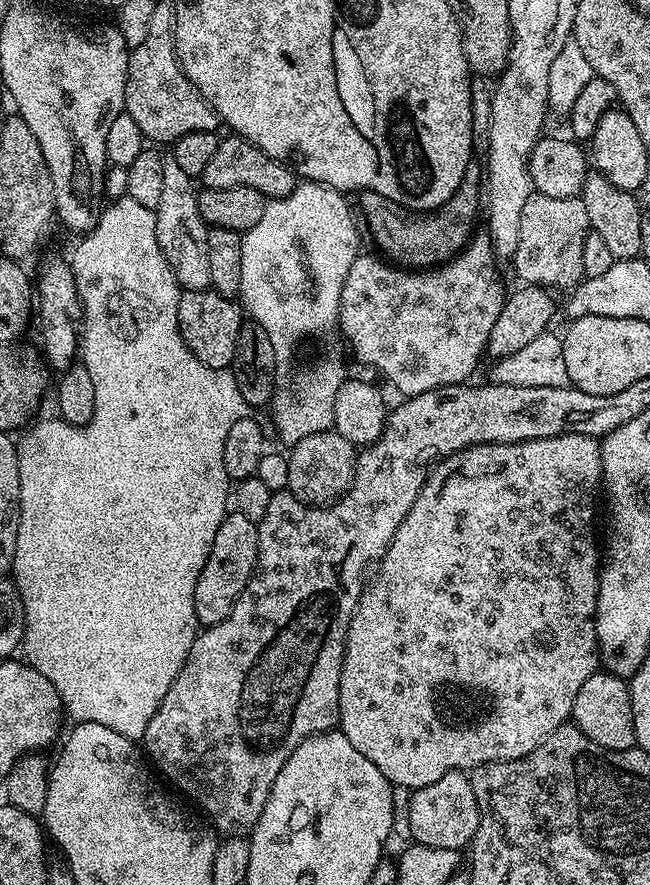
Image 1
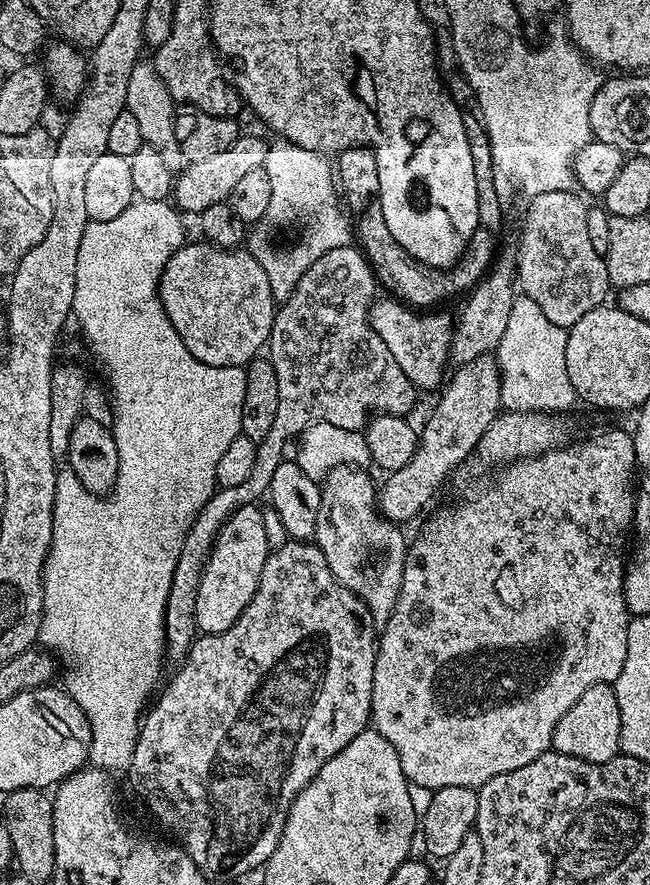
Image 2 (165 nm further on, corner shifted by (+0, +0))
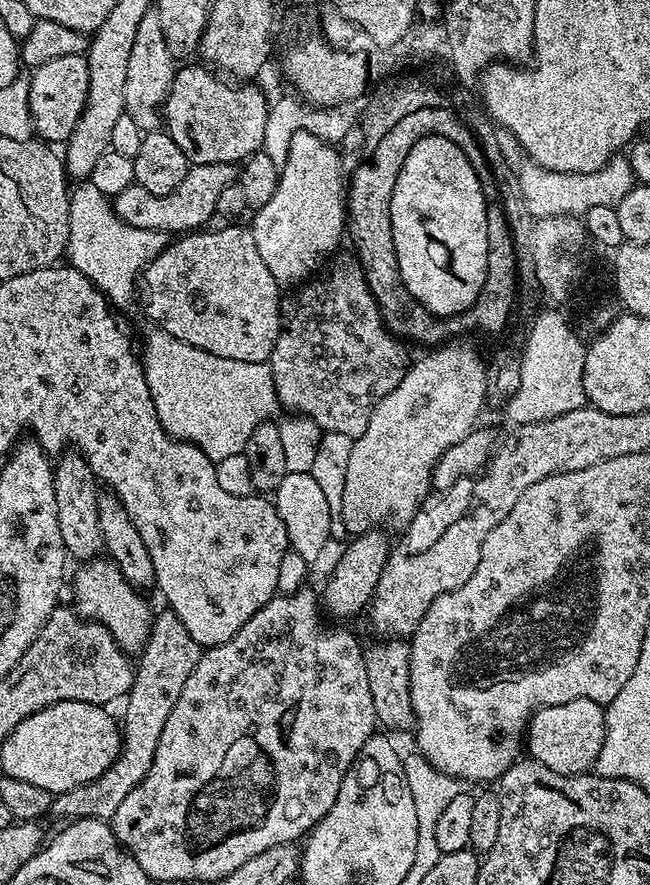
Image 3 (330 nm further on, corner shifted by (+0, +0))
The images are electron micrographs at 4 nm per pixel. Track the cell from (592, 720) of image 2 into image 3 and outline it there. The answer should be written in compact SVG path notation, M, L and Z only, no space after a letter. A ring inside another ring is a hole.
M574 698L574 702L562 702L562 706L546 706L532 715L526 733L526 752L531 759L554 770L554 774L578 776L587 773L595 765L606 739L605 705L590 702L590 698Z

